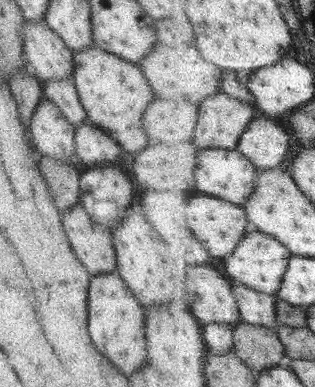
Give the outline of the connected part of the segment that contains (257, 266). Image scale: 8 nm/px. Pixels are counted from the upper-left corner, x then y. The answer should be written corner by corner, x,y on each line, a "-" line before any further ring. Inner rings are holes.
250,229
241,240
242,244
237,246
232,256
226,260
226,272
229,276
242,284
246,284
258,292
276,295
282,288
282,283
289,269
290,259
293,254
276,238
269,234

